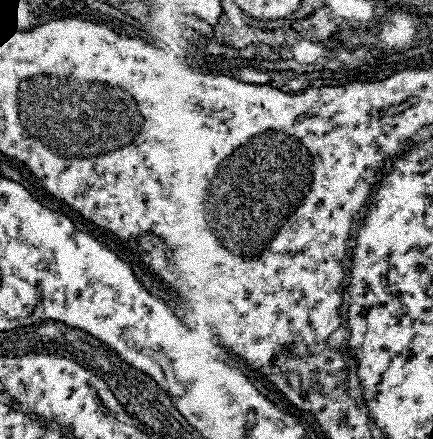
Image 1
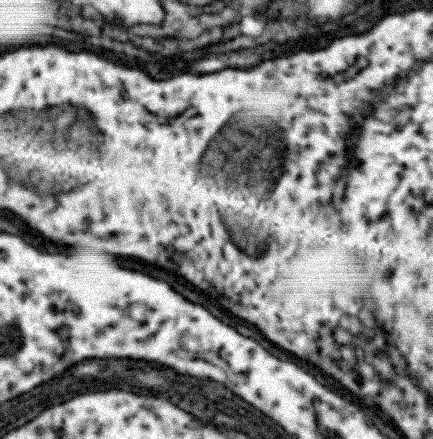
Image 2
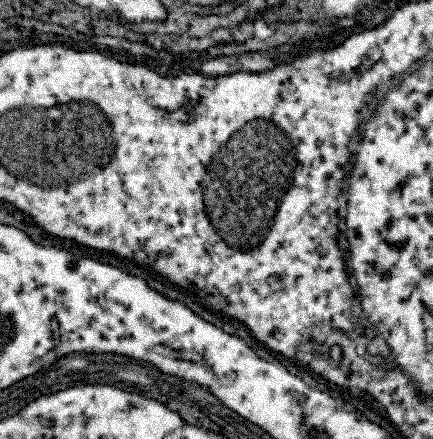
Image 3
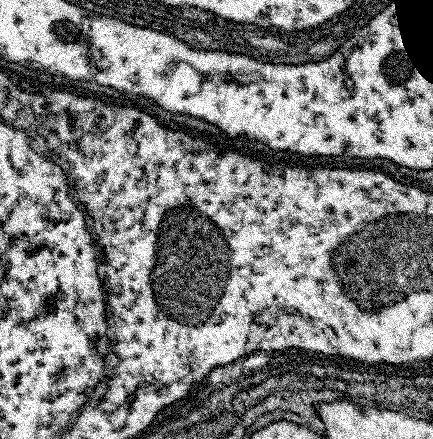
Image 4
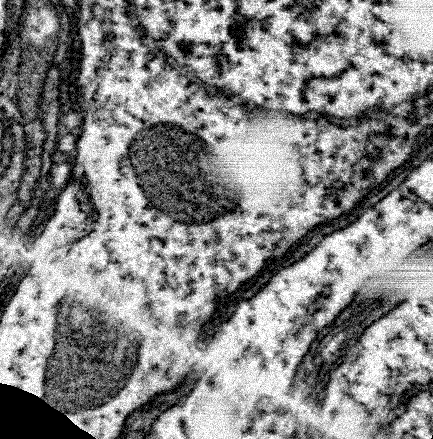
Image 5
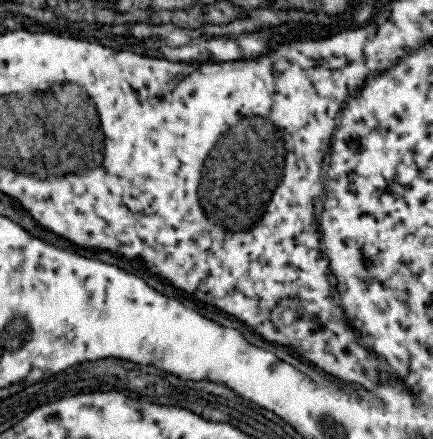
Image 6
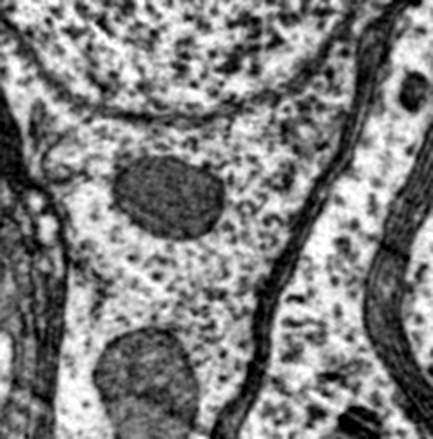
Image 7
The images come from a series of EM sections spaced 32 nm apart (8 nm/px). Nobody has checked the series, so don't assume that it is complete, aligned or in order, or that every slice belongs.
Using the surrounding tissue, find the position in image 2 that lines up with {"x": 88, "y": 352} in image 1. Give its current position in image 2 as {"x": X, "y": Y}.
{"x": 137, "y": 377}

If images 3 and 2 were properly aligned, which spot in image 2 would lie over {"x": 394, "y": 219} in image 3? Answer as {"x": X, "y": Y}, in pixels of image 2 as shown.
{"x": 388, "y": 211}

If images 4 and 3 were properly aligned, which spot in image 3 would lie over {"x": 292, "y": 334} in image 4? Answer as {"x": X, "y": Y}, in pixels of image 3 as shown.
{"x": 166, "y": 85}

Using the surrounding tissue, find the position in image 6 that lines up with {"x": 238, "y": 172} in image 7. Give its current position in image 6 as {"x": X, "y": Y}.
{"x": 257, "y": 246}

